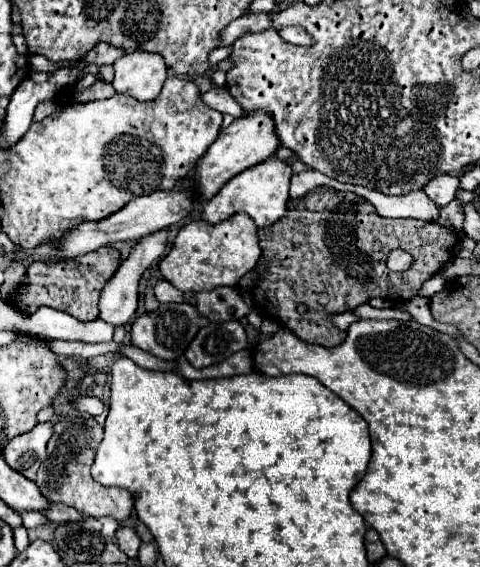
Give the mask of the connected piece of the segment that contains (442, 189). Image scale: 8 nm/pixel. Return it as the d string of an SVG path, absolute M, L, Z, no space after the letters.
M438 175L434 179L430 179L430 183L426 183L426 187L422 187L422 191L438 205L444 207L448 205L458 189L458 177L454 175Z

